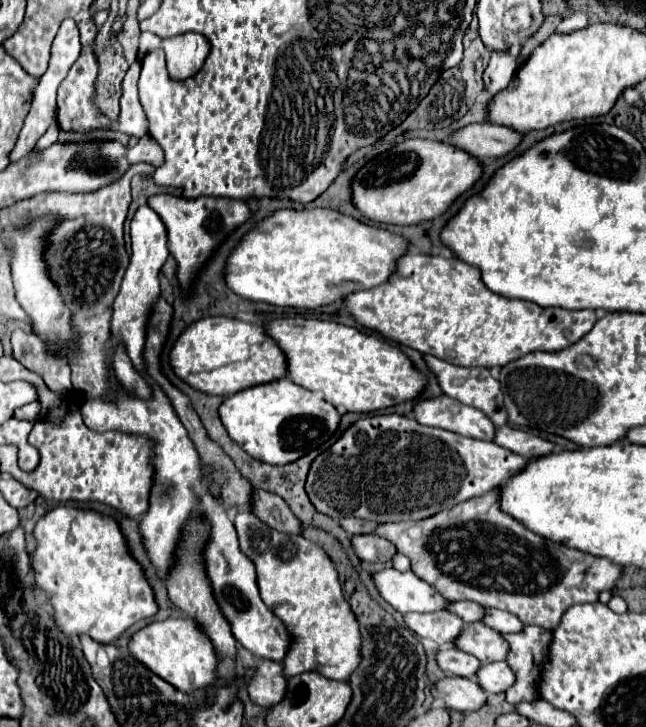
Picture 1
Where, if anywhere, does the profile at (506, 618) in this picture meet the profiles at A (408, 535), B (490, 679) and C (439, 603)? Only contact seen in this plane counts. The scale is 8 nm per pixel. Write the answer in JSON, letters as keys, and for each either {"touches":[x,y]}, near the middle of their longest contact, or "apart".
{"A":{"touches":[508,611]},"B":"apart","C":"apart"}

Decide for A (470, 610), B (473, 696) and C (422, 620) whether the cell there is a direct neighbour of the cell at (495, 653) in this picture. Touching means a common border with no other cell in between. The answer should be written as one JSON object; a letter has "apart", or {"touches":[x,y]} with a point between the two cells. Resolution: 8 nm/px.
{"A":{"touches":[473,622]},"B":"apart","C":{"touches":[460,635]}}

